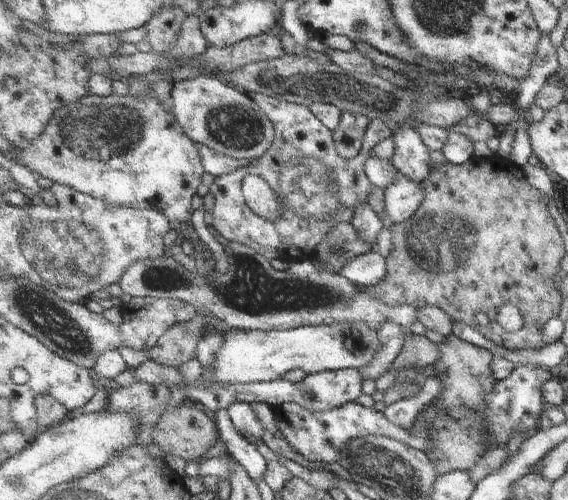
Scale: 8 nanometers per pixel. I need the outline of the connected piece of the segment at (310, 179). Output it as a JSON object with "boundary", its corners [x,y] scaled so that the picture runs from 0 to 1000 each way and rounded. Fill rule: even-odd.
{"boundary":[[[460,186],[437,188],[479,242],[486,278],[463,314],[437,334],[380,356],[368,374],[380,404],[371,422],[377,436],[373,458],[400,484],[433,490],[477,524],[484,518],[509,528],[548,522],[555,516],[555,496],[574,484],[579,464],[595,446],[614,446],[627,418],[650,400],[658,370],[643,348],[643,328],[657,312],[655,298],[695,266],[673,242],[653,242],[636,306],[627,316],[609,320],[590,298],[585,262],[542,214]],[[437,350],[454,350],[484,386],[493,388],[493,404],[504,420],[484,442],[454,432],[435,410],[426,366]]]}

